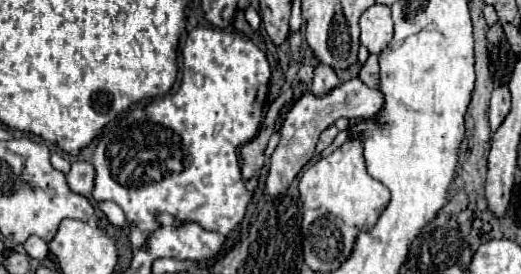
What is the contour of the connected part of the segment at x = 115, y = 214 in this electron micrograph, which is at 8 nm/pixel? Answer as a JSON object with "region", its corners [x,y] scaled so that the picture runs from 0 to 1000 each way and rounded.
{"region":[[[188,741],[188,755],[192,755],[192,763],[203,777],[207,807],[211,807],[219,828],[238,836],[238,828],[246,821],[242,785],[238,785],[238,770],[234,770],[226,748],[219,748],[219,741]]]}

